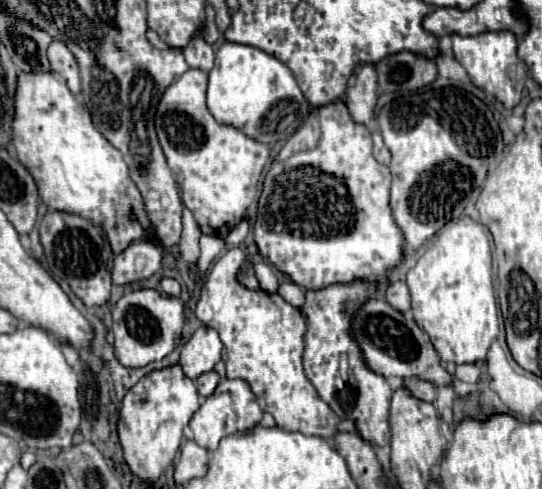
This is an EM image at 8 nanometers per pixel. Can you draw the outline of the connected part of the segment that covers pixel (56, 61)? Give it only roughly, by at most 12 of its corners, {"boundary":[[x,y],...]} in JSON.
{"boundary":[[50,43],[48,61],[68,89],[80,93],[74,55],[64,43]]}

